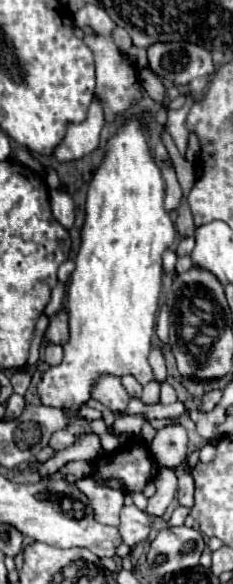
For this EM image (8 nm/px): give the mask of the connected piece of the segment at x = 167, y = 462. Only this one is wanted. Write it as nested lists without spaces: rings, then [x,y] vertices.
[[[176,423],[174,427],[164,427],[156,433],[150,445],[150,453],[160,467],[174,469],[188,457],[186,443],[188,443],[186,429],[180,423]]]

